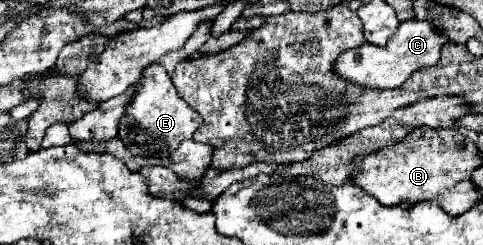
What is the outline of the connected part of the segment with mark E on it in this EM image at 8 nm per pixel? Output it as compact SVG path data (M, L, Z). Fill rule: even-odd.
M160 63L148 67L138 83L140 91L120 119L118 139L132 155L168 157L184 139L192 139L194 131L200 127L202 117L184 99L180 99L176 87L172 85L172 79Z

